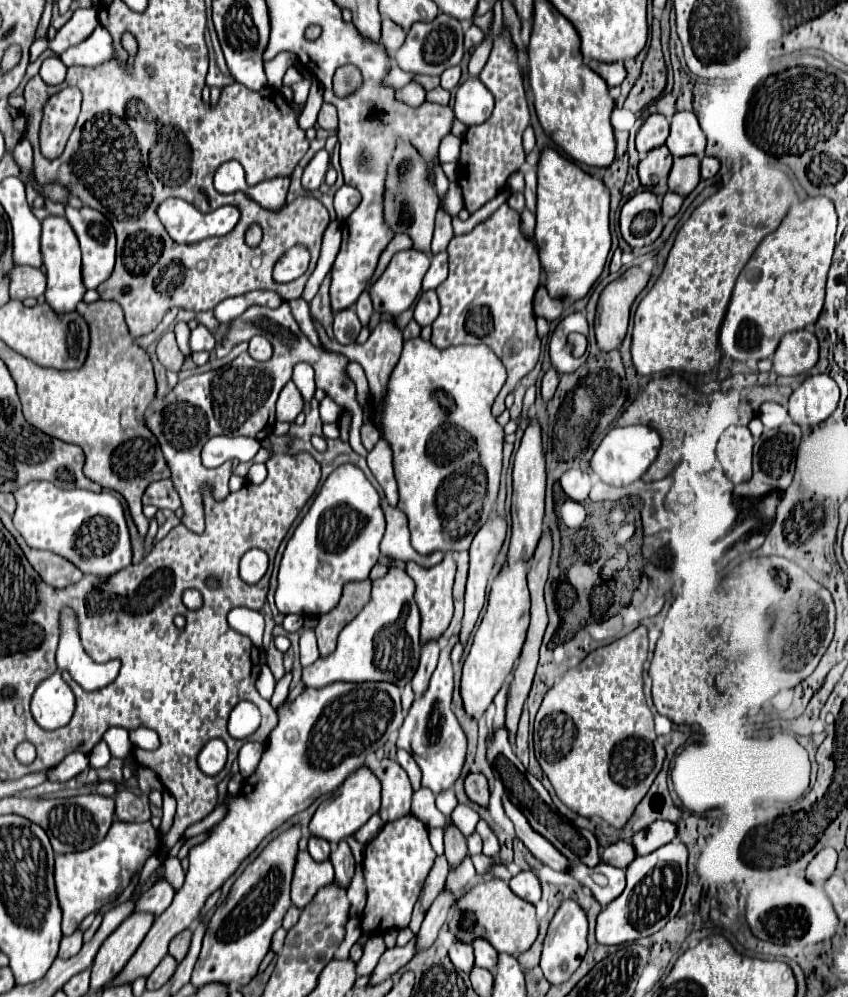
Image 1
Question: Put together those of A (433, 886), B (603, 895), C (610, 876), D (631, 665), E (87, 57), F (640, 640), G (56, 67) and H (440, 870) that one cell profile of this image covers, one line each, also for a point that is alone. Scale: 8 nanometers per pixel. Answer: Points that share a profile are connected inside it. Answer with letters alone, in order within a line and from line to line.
A H
B C
D F
E
G

